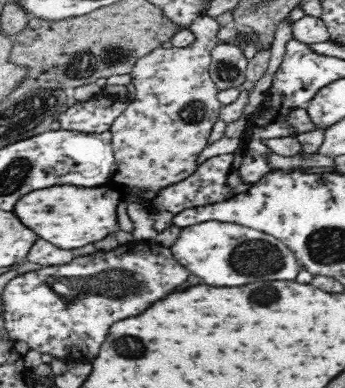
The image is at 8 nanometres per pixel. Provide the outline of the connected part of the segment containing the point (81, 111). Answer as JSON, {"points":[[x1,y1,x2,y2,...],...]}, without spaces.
{"points":[[98,94,88,102,67,107,60,114,61,129,83,134,103,133,130,104,128,96]]}

